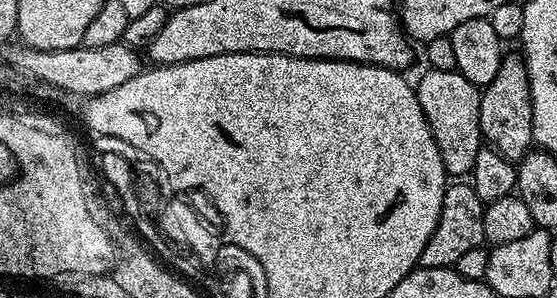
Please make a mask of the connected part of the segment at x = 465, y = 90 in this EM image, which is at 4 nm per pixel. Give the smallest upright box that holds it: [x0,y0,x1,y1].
[415,70,483,177]

